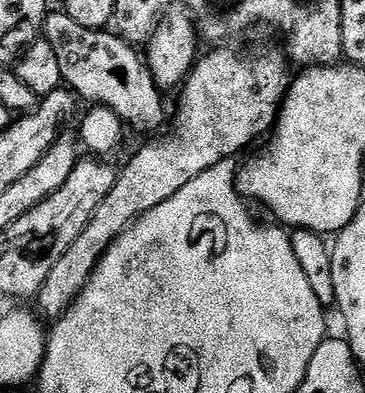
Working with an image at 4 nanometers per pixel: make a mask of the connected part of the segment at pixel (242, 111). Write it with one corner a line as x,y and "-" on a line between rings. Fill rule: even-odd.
216,46
209,56
201,55
179,89
180,105
176,108
176,125
172,128
172,136
160,140
157,144
148,144
141,152
133,154
128,164
119,171
115,185
102,205
95,211
94,218
87,224
86,230
78,236
77,241
70,246
62,259
50,270
46,282
36,295
39,310
51,320
58,320
80,296
88,285
89,278
97,268
98,261
113,242
140,216
145,216
154,206
162,206
166,198
174,198
186,182
198,178
211,168
221,167
231,156
244,152
259,136
267,137
273,131
276,117
284,103
284,95
288,92
290,75
289,61
280,56
235,56
228,46

